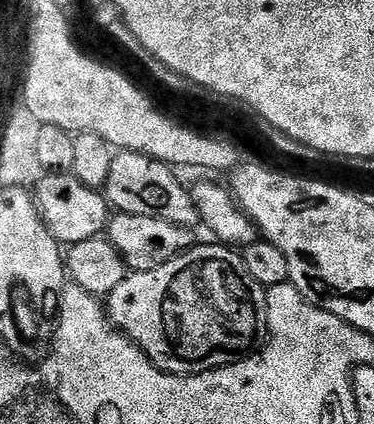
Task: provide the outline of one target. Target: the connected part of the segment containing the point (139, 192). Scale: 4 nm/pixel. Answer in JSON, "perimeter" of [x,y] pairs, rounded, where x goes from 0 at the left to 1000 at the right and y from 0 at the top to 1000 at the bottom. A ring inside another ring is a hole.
{"perimeter":[[[313,356],[299,370],[283,469],[310,500],[380,505],[380,514],[433,514],[433,524],[465,524],[489,538],[521,540],[535,528],[535,507],[519,486],[519,467],[468,410],[463,389],[377,358]]]}

